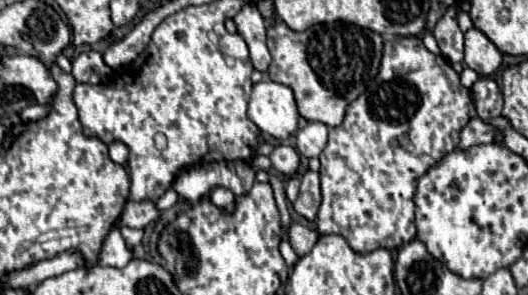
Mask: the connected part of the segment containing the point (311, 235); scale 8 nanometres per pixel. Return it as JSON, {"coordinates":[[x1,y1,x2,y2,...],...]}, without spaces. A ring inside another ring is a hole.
{"coordinates":[[292,224,288,234,290,234,290,246,294,248,294,252,298,256,308,254,308,250,312,250,312,246,318,240,318,232,316,230,312,230,308,226,300,226,300,224]]}

